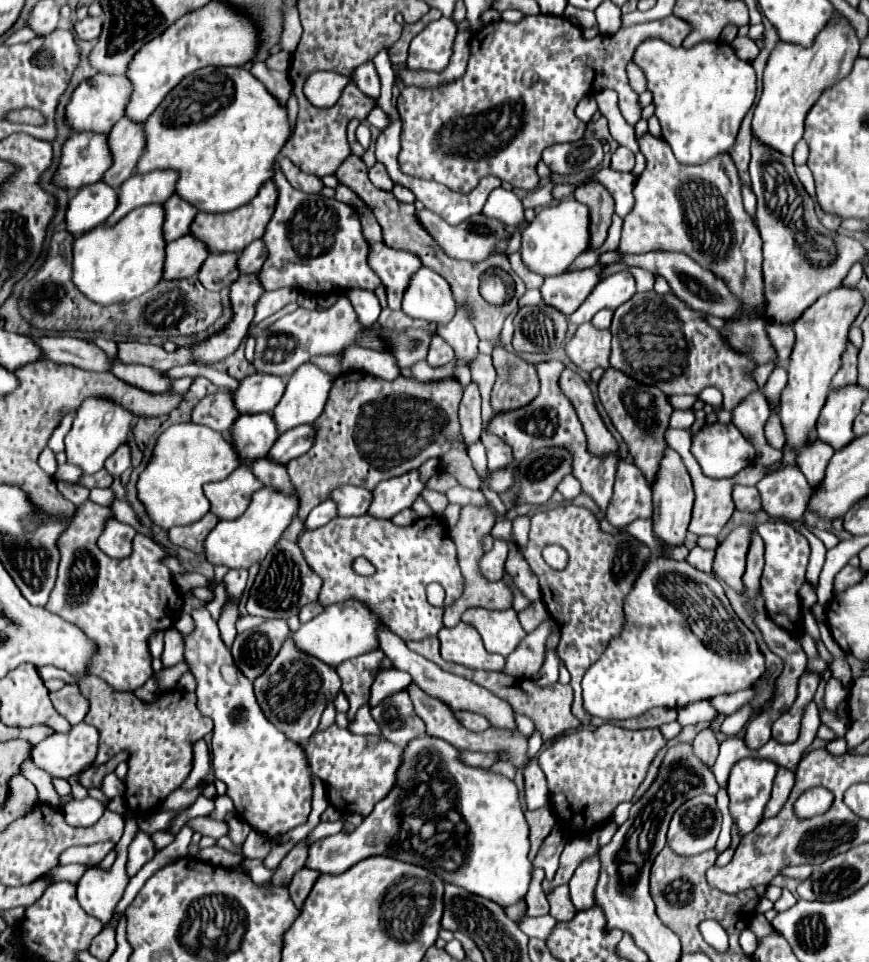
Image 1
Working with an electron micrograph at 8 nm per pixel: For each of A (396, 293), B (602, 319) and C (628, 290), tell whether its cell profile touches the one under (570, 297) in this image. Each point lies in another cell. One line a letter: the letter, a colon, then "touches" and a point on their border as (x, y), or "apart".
A: apart
B: apart
C: touches (585, 298)

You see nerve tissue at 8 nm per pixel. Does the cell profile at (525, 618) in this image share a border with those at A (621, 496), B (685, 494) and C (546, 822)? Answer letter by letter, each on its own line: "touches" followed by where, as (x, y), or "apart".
A: apart
B: apart
C: apart

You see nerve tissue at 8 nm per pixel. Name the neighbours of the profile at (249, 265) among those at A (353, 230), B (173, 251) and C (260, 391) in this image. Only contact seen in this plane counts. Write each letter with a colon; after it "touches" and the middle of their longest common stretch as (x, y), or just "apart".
A: touches (267, 254)
B: apart
C: apart

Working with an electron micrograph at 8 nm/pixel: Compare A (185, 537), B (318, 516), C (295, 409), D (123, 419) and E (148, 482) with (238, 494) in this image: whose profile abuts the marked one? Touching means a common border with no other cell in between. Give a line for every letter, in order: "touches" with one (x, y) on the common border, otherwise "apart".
A: touches (214, 514)
B: apart
C: apart
D: apart
E: touches (215, 481)

